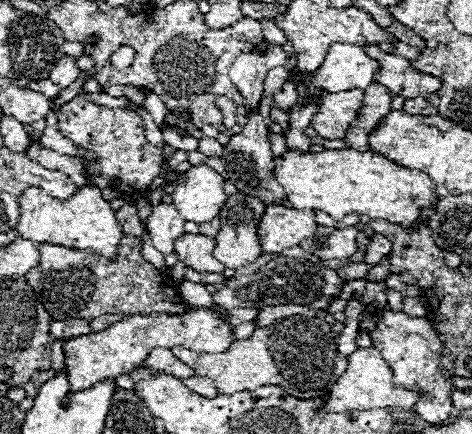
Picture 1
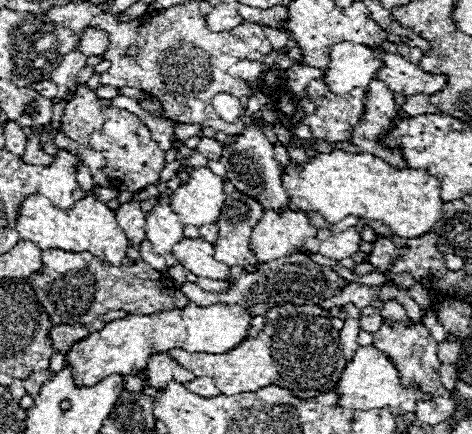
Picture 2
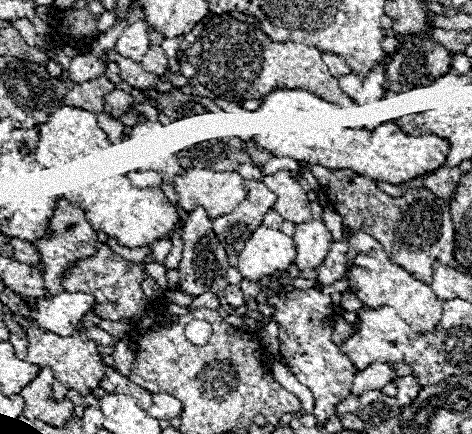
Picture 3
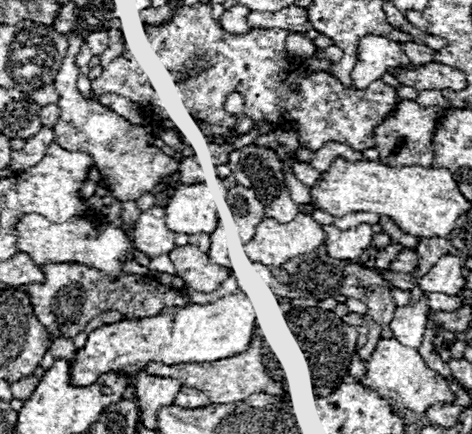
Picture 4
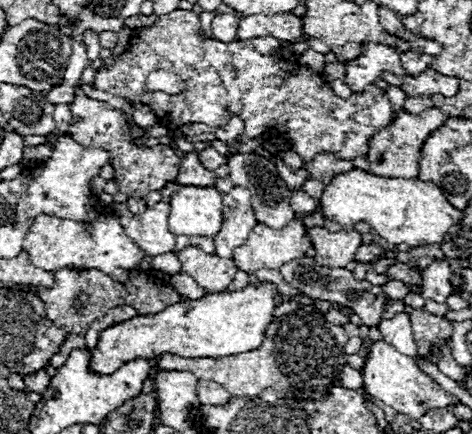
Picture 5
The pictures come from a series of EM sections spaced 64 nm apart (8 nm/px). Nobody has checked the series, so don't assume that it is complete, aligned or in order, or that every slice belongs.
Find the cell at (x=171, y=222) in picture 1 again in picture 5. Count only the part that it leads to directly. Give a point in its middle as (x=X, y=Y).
(x=150, y=232)

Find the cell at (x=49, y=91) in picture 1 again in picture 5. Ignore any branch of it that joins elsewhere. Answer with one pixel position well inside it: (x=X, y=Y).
(x=64, y=94)

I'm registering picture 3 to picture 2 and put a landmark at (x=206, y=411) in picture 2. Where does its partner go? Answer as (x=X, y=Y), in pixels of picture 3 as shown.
(x=344, y=43)

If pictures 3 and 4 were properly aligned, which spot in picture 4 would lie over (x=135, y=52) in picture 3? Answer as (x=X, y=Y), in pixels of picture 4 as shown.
(x=403, y=311)

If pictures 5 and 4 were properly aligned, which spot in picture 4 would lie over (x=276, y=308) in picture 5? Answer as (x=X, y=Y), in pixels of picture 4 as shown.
(x=286, y=304)

